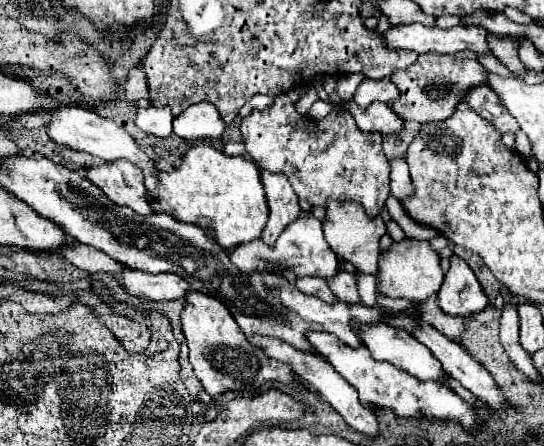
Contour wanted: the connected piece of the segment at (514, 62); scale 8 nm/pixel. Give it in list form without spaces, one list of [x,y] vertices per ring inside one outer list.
[[[489,36],[489,46],[495,52],[495,56],[511,70],[511,72],[523,72],[523,64],[517,58],[517,46],[511,40],[501,40],[499,36]]]

